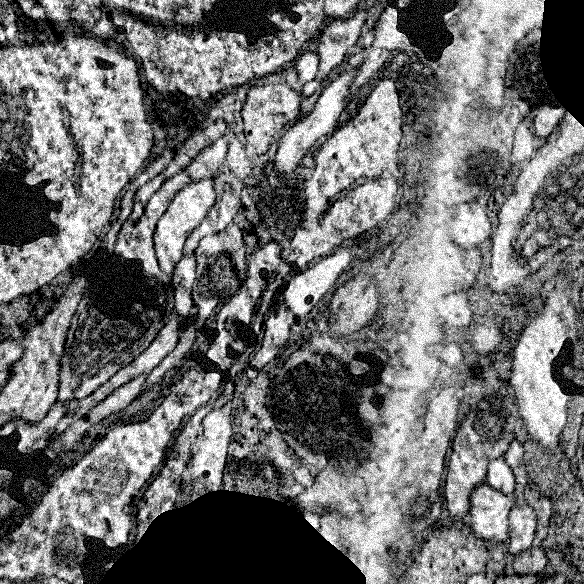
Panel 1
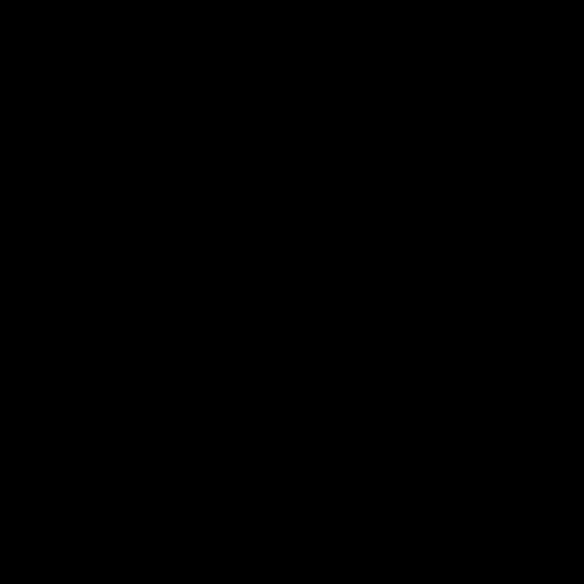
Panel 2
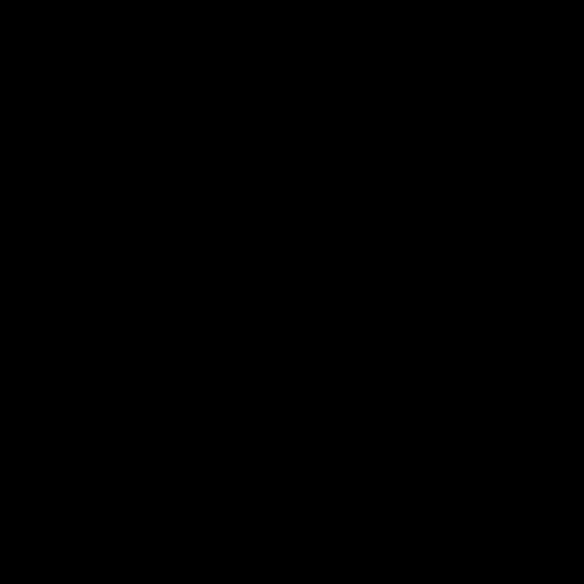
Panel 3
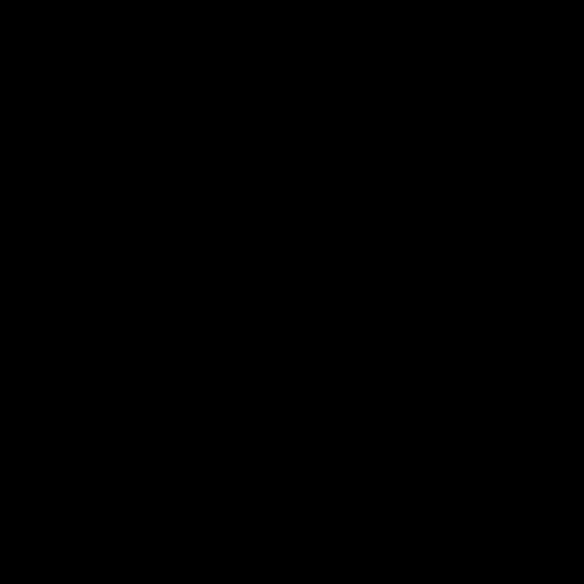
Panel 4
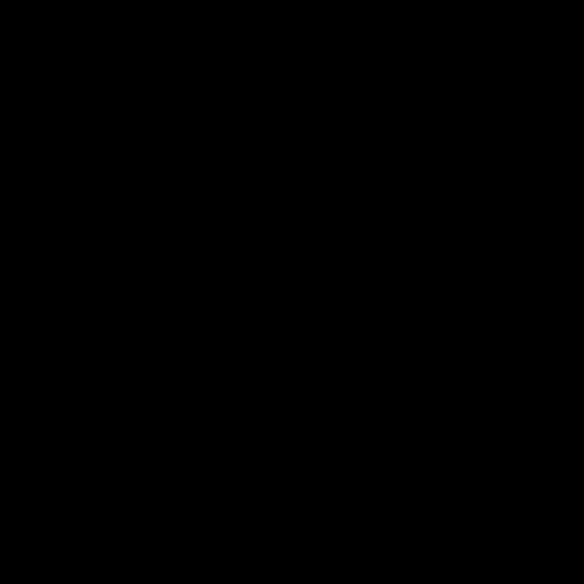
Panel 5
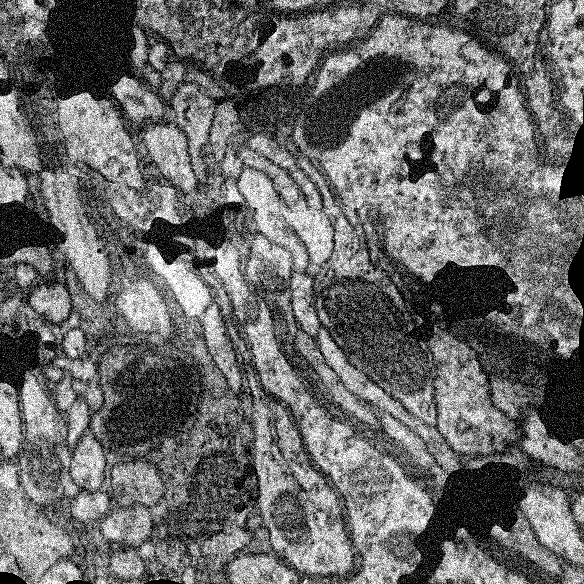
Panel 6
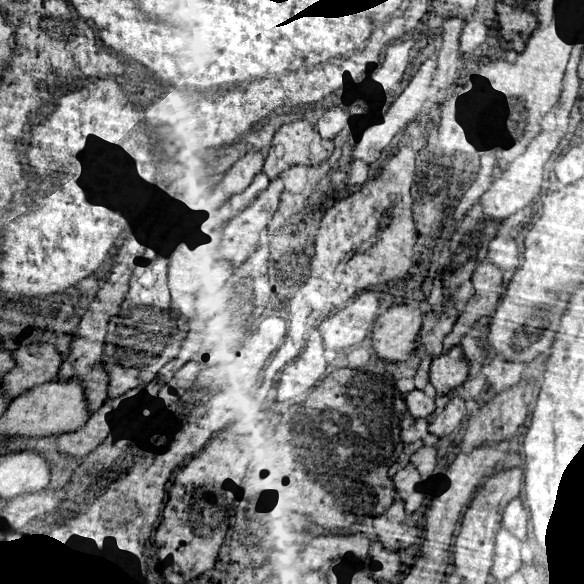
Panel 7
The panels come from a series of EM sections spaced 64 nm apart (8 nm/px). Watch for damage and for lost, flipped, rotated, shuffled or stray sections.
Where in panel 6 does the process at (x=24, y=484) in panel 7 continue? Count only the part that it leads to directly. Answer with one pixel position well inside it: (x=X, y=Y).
(x=549, y=509)

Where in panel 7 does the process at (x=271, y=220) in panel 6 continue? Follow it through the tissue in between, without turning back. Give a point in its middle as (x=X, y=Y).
(x=240, y=234)

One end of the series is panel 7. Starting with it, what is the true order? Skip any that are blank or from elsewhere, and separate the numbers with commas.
7, 1, 6

